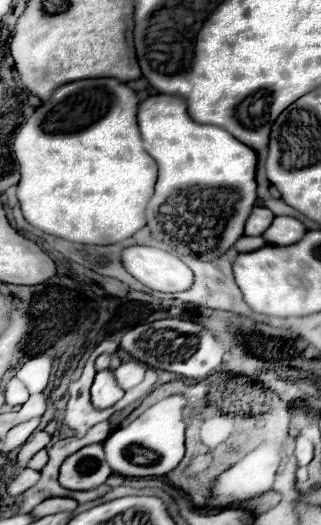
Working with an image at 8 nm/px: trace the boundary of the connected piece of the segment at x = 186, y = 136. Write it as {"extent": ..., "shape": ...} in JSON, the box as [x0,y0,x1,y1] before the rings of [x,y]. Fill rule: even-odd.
{"extent":[138,94,256,208],"shape":[[[154,94],[142,100],[138,104],[138,128],[142,134],[144,150],[158,164],[158,180],[154,194],[162,200],[164,194],[174,194],[178,188],[194,184],[194,180],[210,180],[210,176],[222,176],[226,184],[234,184],[234,188],[242,192],[242,204],[246,204],[246,208],[256,202],[256,152],[242,146],[224,128],[200,126],[192,122],[186,112],[186,102],[182,98]]]}

